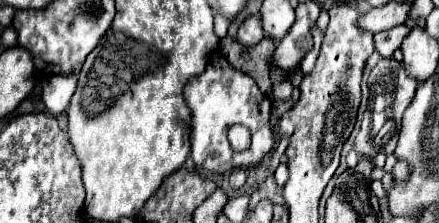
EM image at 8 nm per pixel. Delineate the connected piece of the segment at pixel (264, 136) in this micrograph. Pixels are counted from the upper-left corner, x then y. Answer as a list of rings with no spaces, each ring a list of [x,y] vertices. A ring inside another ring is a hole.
[[[215,53],[203,75],[193,77],[185,85],[185,103],[191,111],[191,157],[199,169],[209,173],[227,173],[239,165],[253,165],[261,157],[273,151],[275,147],[275,133],[269,121],[271,115],[271,101],[259,91],[255,81],[247,77],[247,73],[239,73],[227,65],[227,59],[221,53]],[[231,125],[245,125],[251,129],[251,147],[247,151],[233,151],[227,139],[227,131]]]

